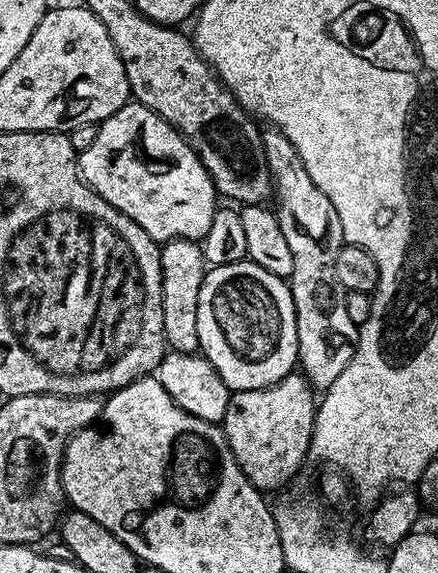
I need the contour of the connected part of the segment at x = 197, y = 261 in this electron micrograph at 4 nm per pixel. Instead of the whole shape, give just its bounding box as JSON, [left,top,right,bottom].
[160,238,205,354]

